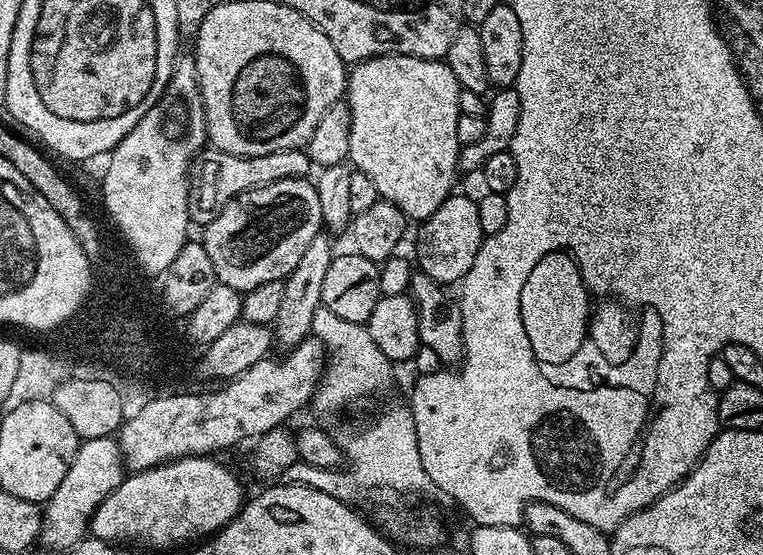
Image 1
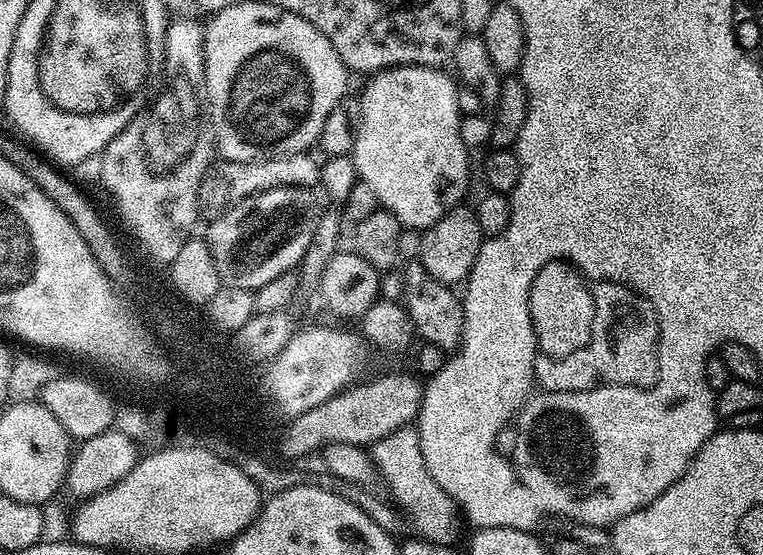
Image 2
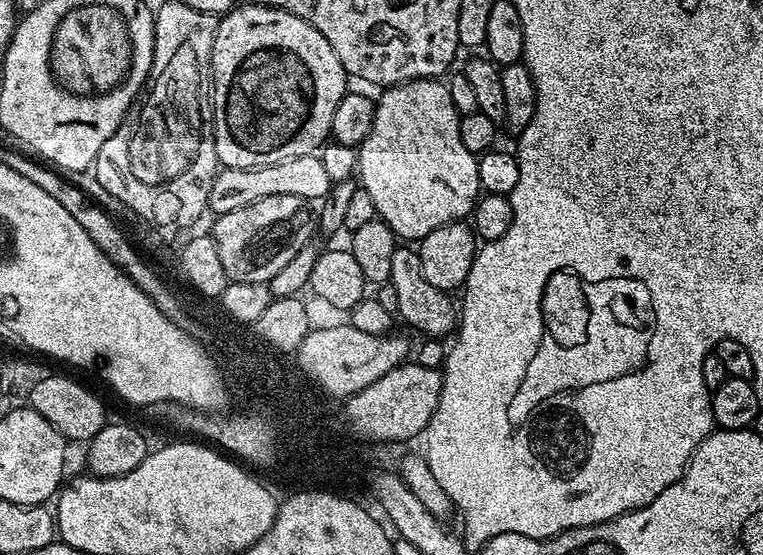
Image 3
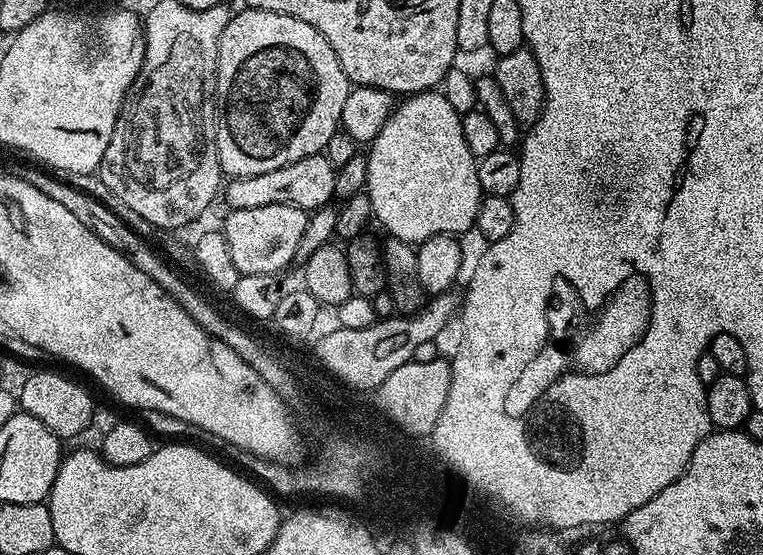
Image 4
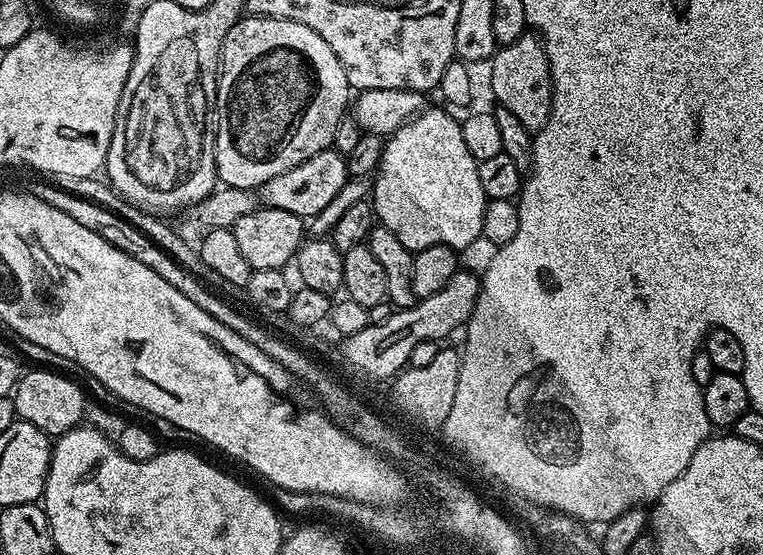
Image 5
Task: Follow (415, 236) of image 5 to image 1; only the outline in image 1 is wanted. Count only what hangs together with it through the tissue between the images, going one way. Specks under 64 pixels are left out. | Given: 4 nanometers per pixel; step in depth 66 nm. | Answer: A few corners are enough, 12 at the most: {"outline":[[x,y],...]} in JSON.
{"outline":[[444,60],[351,65],[348,160],[409,221],[453,195]]}

